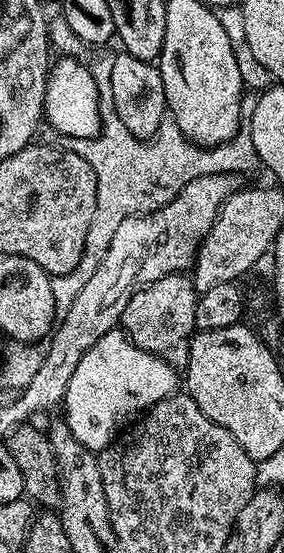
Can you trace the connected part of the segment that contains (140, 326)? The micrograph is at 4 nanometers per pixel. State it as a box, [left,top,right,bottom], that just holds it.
[119,273,198,369]

